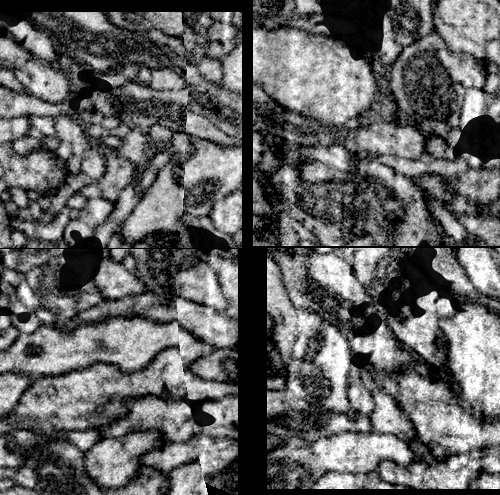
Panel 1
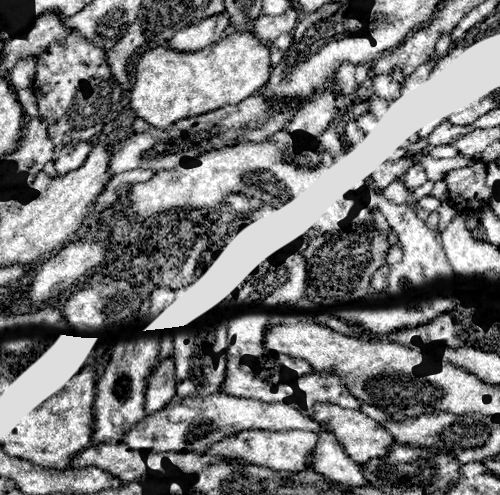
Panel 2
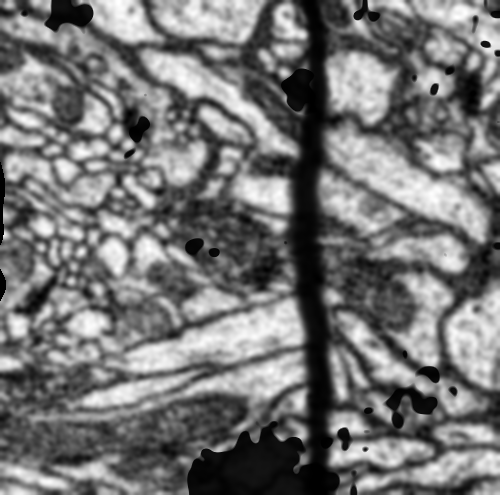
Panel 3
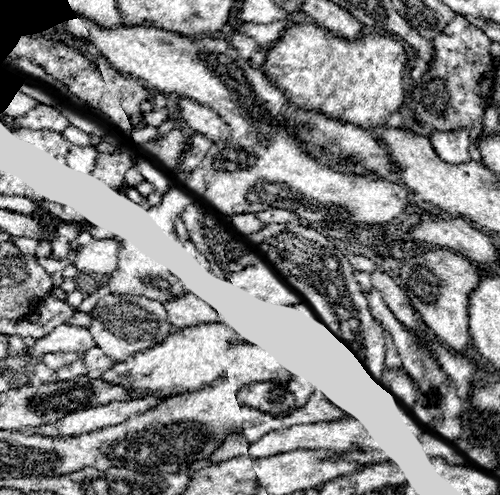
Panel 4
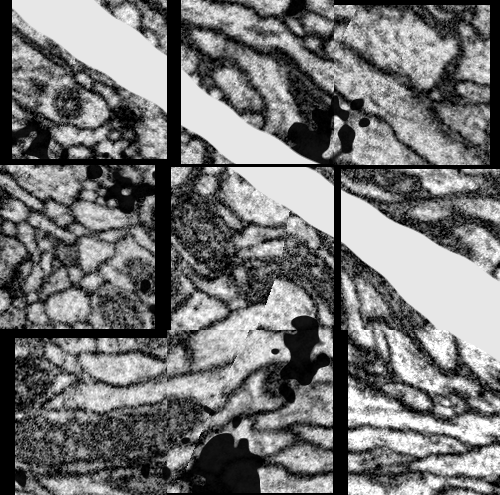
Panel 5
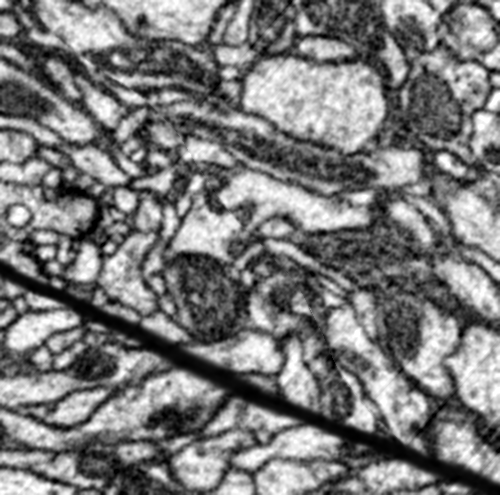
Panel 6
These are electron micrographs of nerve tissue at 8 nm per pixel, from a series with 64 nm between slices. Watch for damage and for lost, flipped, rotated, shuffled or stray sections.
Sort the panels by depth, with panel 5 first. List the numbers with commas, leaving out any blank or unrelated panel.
5, 3, 4, 2, 6, 1

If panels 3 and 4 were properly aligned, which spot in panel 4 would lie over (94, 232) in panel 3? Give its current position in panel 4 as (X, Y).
(89, 243)

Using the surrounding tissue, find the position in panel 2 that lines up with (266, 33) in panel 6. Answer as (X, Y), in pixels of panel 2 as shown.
(251, 11)

